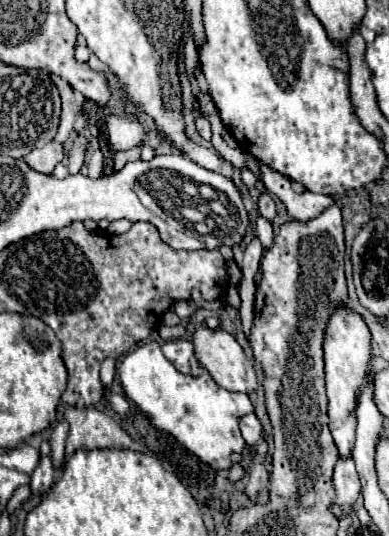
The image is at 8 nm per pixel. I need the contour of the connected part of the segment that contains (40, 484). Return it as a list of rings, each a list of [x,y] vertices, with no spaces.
[[[45,439],[41,443],[41,461],[39,461],[39,467],[33,471],[31,475],[31,493],[33,495],[43,495],[51,489],[53,485],[53,465],[51,465],[51,447],[49,447],[49,441]]]

